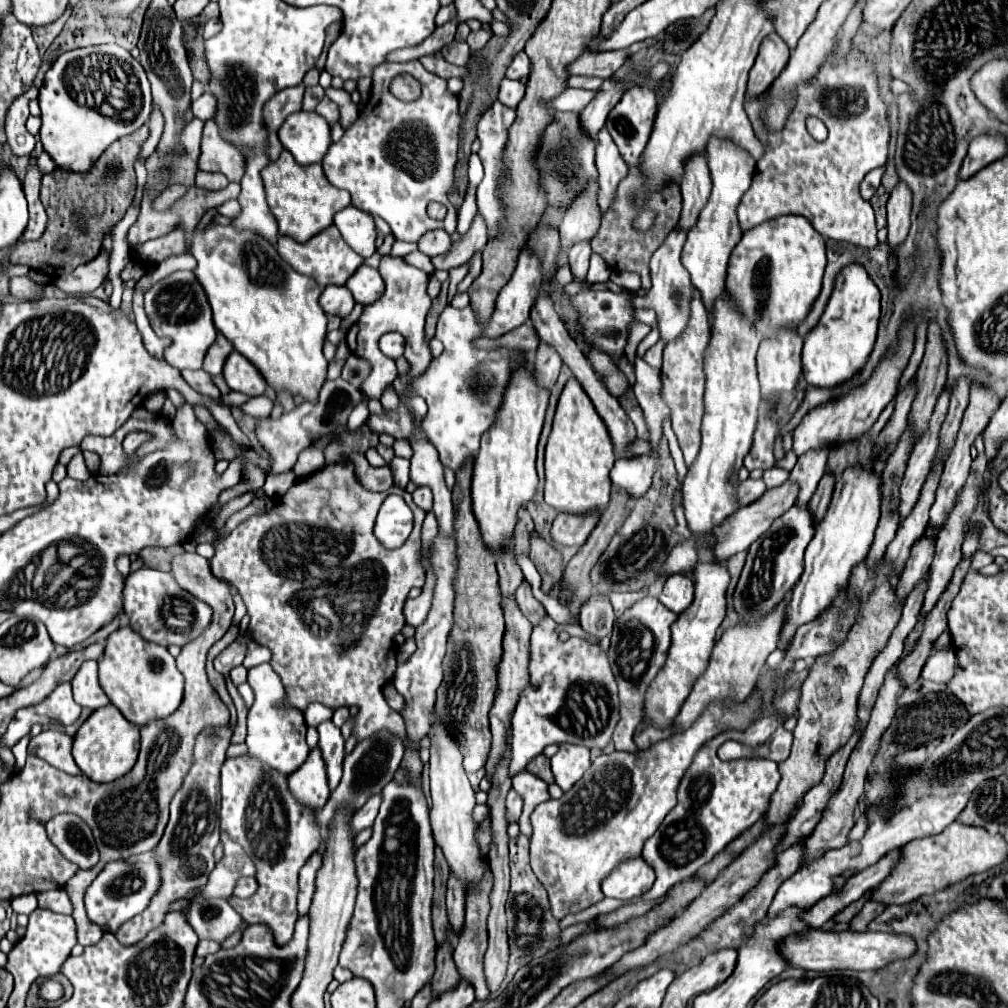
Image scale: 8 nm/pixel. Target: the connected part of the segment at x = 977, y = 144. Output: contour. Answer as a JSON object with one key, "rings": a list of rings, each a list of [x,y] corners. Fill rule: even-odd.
{"rings":[[[981,135],[969,145],[967,157],[963,159],[959,179],[969,179],[989,163],[1001,159],[1007,153],[1007,141],[1001,135]]]}

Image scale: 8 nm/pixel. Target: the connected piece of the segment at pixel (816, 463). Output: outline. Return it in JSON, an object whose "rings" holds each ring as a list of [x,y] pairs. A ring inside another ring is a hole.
{"rings":[[[825,449],[825,453],[805,453],[805,457],[797,459],[797,465],[793,467],[793,471],[789,475],[789,481],[799,487],[797,503],[795,503],[799,509],[803,509],[809,503],[809,499],[813,497],[813,493],[817,489],[819,479],[825,473],[827,453],[829,451]]]}

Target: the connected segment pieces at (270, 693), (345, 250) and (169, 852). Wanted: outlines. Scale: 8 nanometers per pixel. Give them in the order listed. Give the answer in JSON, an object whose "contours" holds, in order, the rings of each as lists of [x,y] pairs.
{"contours":[[[[261,663],[257,667],[249,669],[247,683],[253,687],[255,693],[255,703],[249,709],[247,717],[247,755],[269,765],[283,777],[289,777],[289,773],[297,771],[309,757],[309,747],[305,743],[305,719],[299,709],[293,705],[285,705],[285,687],[279,679],[279,675],[271,669],[269,663]]],[[[333,227],[323,229],[321,233],[317,233],[317,237],[309,239],[307,243],[297,243],[289,237],[279,237],[277,241],[277,251],[279,255],[293,265],[293,269],[297,269],[299,273],[305,273],[309,277],[313,277],[317,281],[319,287],[327,287],[327,285],[345,285],[345,281],[355,273],[355,269],[363,263],[363,257],[357,255],[341,237],[341,233]]],[[[231,725],[225,729],[205,729],[197,737],[195,743],[195,763],[185,777],[179,793],[171,801],[171,819],[167,823],[165,835],[157,845],[157,855],[161,857],[161,875],[163,875],[163,885],[153,897],[153,905],[145,909],[145,913],[133,917],[131,921],[125,921],[117,931],[115,937],[125,943],[133,945],[141,941],[151,929],[161,925],[163,917],[167,915],[167,905],[183,899],[189,891],[197,887],[207,885],[207,877],[211,869],[215,867],[213,859],[213,849],[219,843],[219,769],[225,761],[225,751],[229,747],[231,739]]]]}

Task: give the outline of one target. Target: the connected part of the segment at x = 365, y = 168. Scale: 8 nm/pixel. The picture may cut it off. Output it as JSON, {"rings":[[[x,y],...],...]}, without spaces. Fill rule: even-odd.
{"rings":[[[407,61],[407,63],[385,63],[377,67],[377,73],[373,73],[373,89],[371,99],[361,111],[359,119],[345,131],[341,141],[331,143],[327,155],[323,157],[323,169],[331,185],[345,189],[351,193],[353,205],[379,215],[385,219],[399,241],[407,243],[419,243],[419,239],[433,229],[447,229],[457,231],[457,207],[447,199],[447,191],[453,185],[453,169],[457,163],[457,147],[459,147],[459,103],[457,99],[447,91],[447,81],[429,73],[419,61]],[[401,73],[409,73],[421,83],[421,97],[415,101],[401,101],[391,91],[391,79],[395,79]],[[431,201],[439,201],[447,207],[447,215],[443,221],[431,219],[427,215],[427,205]]]}

